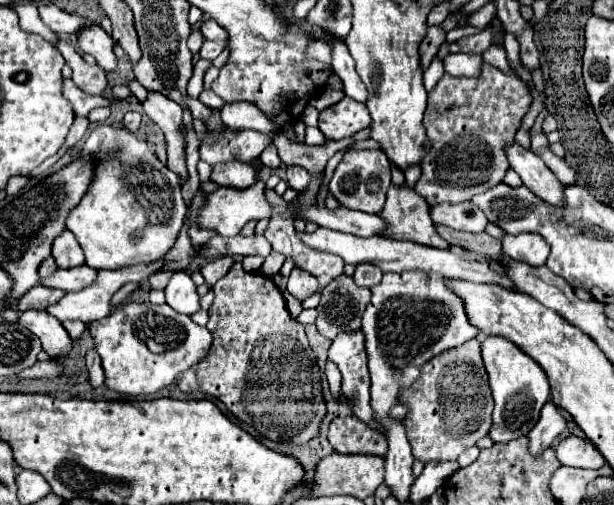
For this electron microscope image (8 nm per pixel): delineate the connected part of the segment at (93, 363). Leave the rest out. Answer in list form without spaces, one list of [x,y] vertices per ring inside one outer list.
[[[92,348],[86,352],[86,366],[88,366],[88,376],[90,376],[90,384],[96,388],[104,382],[104,372],[102,372],[102,364],[100,364],[100,356],[98,352]]]

